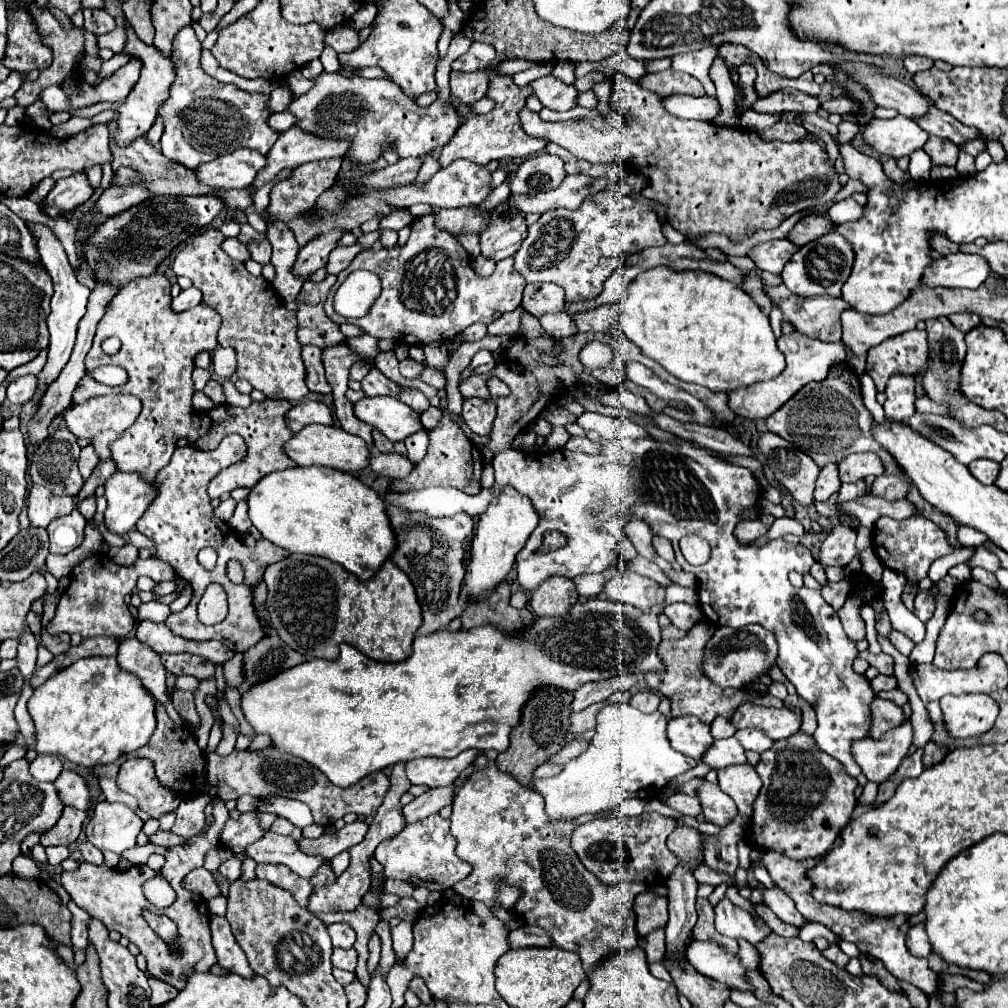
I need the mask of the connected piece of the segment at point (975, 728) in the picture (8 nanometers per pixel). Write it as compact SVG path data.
M963 693L941 697L943 725L951 737L977 737L989 731L997 719L999 705L989 695Z

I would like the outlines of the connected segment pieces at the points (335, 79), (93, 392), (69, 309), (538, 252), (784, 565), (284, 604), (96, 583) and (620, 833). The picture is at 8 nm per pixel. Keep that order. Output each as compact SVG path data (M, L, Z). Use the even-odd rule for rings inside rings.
M463 35L453 37L447 55L437 61L437 85L439 99L429 107L419 107L409 99L395 83L387 79L363 79L363 77L343 77L341 73L321 73L313 87L301 97L293 99L289 111L297 117L297 127L317 133L321 137L349 139L351 147L347 159L353 163L369 165L379 159L383 143L395 143L401 157L423 157L439 153L455 135L463 117L457 113L455 99L449 91L451 63L469 49L471 41Z
M153 273L149 277L139 277L129 281L107 307L107 313L97 325L97 335L93 339L93 347L85 357L85 367L91 371L99 365L121 365L129 373L129 381L121 387L105 387L89 375L85 375L79 387L73 393L73 403L83 403L89 397L109 395L109 393L131 393L141 399L143 409L133 427L129 427L122 436L111 445L112 458L121 471L141 471L141 475L155 477L157 471L167 465L167 457L171 457L177 439L187 437L193 447L204 451L217 448L221 439L229 433L239 433L249 453L243 461L235 463L219 472L209 483L209 497L219 499L223 493L233 491L235 487L253 487L265 475L281 469L295 467L283 447L293 437L285 423L287 411L293 407L285 399L265 399L261 403L251 403L247 409L221 405L213 407L207 413L195 413L191 407L191 397L195 393L191 371L193 359L201 351L213 351L217 347L217 329L221 325L221 317L207 305L197 305L183 313L175 313L169 307L169 279ZM109 335L117 335L123 345L117 355L105 355L101 351L103 339Z
M27 223L27 227L31 229L35 241L37 241L37 247L39 247L39 253L41 253L41 261L47 269L47 273L51 275L53 279L53 287L55 287L55 295L51 299L51 313L47 317L47 327L49 327L49 333L51 333L51 343L49 343L49 357L47 357L47 363L43 367L43 371L37 375L39 383L37 383L37 391L33 395L33 403L39 405L43 395L47 393L49 385L59 377L59 373L63 371L65 363L69 361L69 355L71 355L71 349L75 345L75 333L77 333L77 325L81 321L81 317L85 315L85 305L87 305L87 297L89 297L89 289L85 285L81 285L69 265L69 259L67 259L67 253L61 245L61 241L51 233L49 227L41 225L41 223Z
M603 189L589 195L577 209L559 207L543 213L527 227L527 237L513 257L513 269L525 283L557 283L565 289L565 303L595 299L603 281L625 263L627 255L667 243L653 207L641 201L619 201L621 197L625 197L621 191Z
M571 437L563 449L557 449L549 455L541 455L535 451L523 453L517 449L509 449L509 451L501 451L501 455L497 455L491 461L495 469L495 489L499 489L501 485L513 485L517 491L523 491L523 495L531 499L535 511L541 517L539 525L527 539L525 547L517 553L515 565L517 565L517 575L519 575L517 579L521 587L531 591L533 587L537 587L537 583L543 583L549 575L563 575L567 579L573 579L585 573L599 573L605 567L619 561L621 543L627 539L619 513L621 509L631 511L639 519L647 521L653 535L667 537L673 543L681 569L695 573L697 579L703 583L699 585L699 605L701 605L701 611L707 615L707 619L715 627L723 627L723 625L745 627L751 623L759 623L763 627L769 627L769 631L775 633L777 643L779 643L777 667L783 671L789 683L795 685L797 693L805 701L815 701L817 731L813 733L813 739L817 741L821 751L827 751L827 755L831 755L843 765L847 775L857 777L861 769L851 757L851 743L867 735L867 729L871 725L869 703L875 695L869 687L869 679L853 671L851 665L859 651L855 643L847 639L837 613L833 611L829 603L825 603L825 599L821 597L821 591L795 589L787 579L791 571L809 573L809 567L815 563L811 551L803 547L801 543L793 545L793 543L787 543L785 539L771 539L761 547L757 547L755 543L743 545L737 541L735 537L737 523L745 519L759 519L757 515L759 485L753 473L749 475L749 469L727 463L717 453L703 449L699 445L693 445L691 441L671 443L671 441L657 441L653 437L633 441L631 437L619 437L619 439L613 439L611 445L603 445L603 451L601 451L603 440L611 441L601 439L593 443L587 437ZM545 531L563 533L567 537L567 545L555 549L553 553L539 553ZM691 533L703 537L711 545L711 557L703 565L687 563L679 551L679 539Z
M291 555L273 567L267 567L265 577L267 585L267 601L265 611L271 627L279 633L279 637L305 655L307 659L329 659L335 661L339 657L339 645L347 643L359 649L363 655L367 655L373 661L403 661L411 655L411 645L415 639L415 631L421 625L421 607L417 603L413 585L409 583L409 577L391 561L387 561L379 573L361 583L345 571L339 563L333 563L329 559L313 557L313 555Z
M95 553L87 559L83 559L71 571L71 585L61 595L55 617L47 623L47 633L49 635L79 633L81 637L107 635L107 637L115 637L115 639L125 639L133 631L133 625L135 625L135 619L131 617L129 607L125 605L125 595L129 591L133 591L137 579L141 575L150 577L155 582L163 582L174 580L176 573L168 563L155 559L155 557L137 559L129 567L117 565L111 557L101 555L101 553Z
M643 813L637 817L617 819L593 819L573 831L571 847L577 853L579 861L585 865L585 869L589 869L607 885L621 881L659 885L661 877L667 879L677 863L677 859L673 859L673 853L665 845L667 835L673 833L673 825L673 817L663 817L659 813Z

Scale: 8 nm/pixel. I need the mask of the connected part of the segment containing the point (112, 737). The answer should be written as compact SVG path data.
M87 657L69 665L65 671L49 677L49 681L33 693L27 707L37 729L37 741L33 745L37 753L59 755L81 767L113 763L119 755L143 747L157 725L155 699L145 691L137 675L117 665L115 657Z

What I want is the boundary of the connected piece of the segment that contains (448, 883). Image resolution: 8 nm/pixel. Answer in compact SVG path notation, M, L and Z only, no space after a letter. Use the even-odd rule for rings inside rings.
M437 813L415 823L407 823L399 835L383 841L375 849L375 857L383 865L387 879L405 879L429 891L447 891L471 873L471 865L455 855L455 845L457 841L449 831L449 821Z

